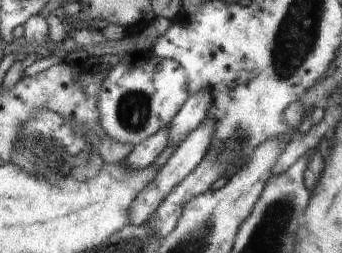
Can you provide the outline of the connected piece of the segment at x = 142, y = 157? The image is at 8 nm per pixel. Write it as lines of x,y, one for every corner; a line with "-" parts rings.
169,126
161,128
155,135
149,136
146,140
133,146
126,165
133,169
145,169
156,162
159,154
165,150
170,140

